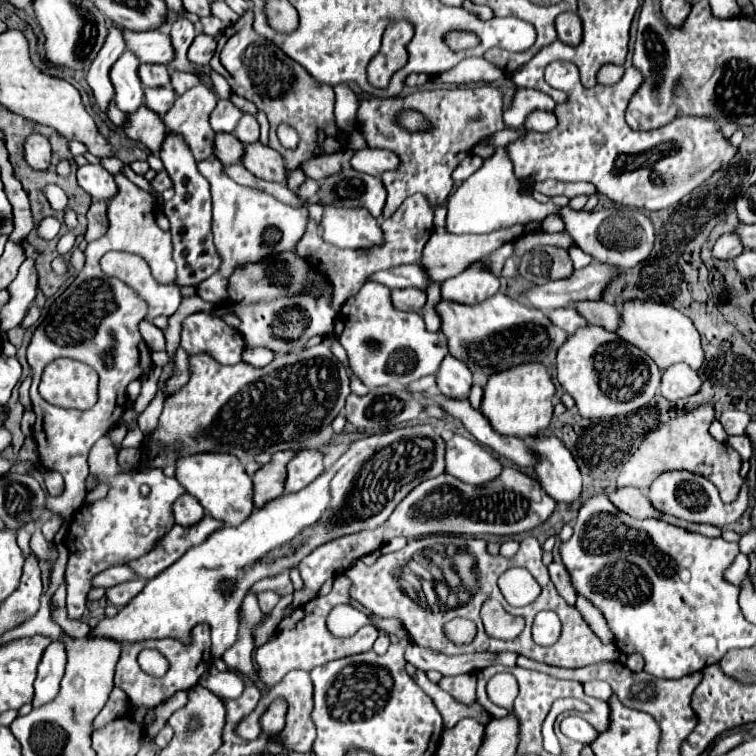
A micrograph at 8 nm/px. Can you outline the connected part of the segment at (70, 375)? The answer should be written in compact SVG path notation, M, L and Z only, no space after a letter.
M55 359L41 375L39 393L51 405L91 409L97 403L99 375L75 359Z

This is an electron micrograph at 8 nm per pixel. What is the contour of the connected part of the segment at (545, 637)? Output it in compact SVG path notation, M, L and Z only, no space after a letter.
M541 611L533 623L533 641L537 645L553 645L561 635L561 621L555 611Z

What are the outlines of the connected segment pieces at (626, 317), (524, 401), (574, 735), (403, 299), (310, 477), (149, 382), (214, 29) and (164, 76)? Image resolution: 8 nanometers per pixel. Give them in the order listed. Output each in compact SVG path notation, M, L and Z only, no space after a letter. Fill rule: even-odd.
M629 301L621 309L621 327L619 337L623 337L627 343L639 347L643 353L647 353L659 369L667 369L675 363L687 363L691 369L699 369L703 365L703 347L699 331L695 329L693 321L685 317L681 311L667 303L655 303L655 301Z
M527 363L489 377L483 393L481 413L501 435L513 435L521 439L537 437L551 423L553 395L555 395L555 385L547 375L547 369L541 363Z
M563 719L561 733L583 745L591 745L595 741L595 737L599 735L597 729L593 725L589 725L585 719Z
M407 287L393 291L393 305L401 311L421 311L425 303L427 303L427 295L423 289Z
M303 449L291 459L287 471L289 477L285 481L285 493L301 491L325 471L323 453L319 449Z
M155 366L151 372L142 379L141 392L135 401L134 410L141 414L155 397L157 391L157 382L163 371L162 367Z
M213 15L201 18L200 23L202 23L204 27L203 33L213 37L222 34L226 28L226 25L219 18Z
M141 65L139 77L145 87L163 87L169 85L169 71L165 65Z

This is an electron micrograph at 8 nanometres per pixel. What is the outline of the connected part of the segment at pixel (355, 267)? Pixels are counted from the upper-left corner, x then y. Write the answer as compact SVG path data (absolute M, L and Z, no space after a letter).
M415 193L407 197L391 217L383 219L383 245L375 245L371 249L339 249L321 239L319 225L309 217L307 231L297 243L297 253L329 279L335 293L333 309L339 311L341 305L363 287L363 283L371 273L405 265L405 263L417 263L431 231L433 231L433 205L427 201L427 197Z

